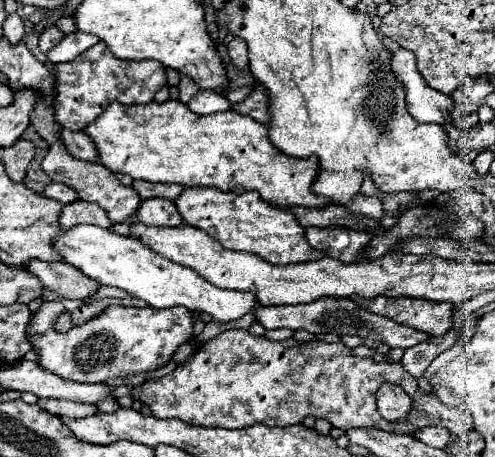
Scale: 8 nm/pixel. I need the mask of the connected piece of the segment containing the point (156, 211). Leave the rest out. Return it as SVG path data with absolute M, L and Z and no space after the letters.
M161 197L145 199L137 211L137 219L143 225L157 225L157 227L177 227L183 223L175 203Z

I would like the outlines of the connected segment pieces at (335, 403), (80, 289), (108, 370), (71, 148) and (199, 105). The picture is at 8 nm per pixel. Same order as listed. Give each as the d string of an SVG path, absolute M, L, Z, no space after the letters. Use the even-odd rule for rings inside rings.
M223 331L199 351L185 361L183 365L177 365L177 369L163 377L143 383L133 391L133 399L143 401L151 407L153 415L159 419L181 419L185 423L193 425L213 425L223 429L241 429L257 423L273 425L273 427L287 427L301 423L307 415L313 417L327 417L333 427L349 429L349 427L377 427L391 433L413 433L419 427L425 425L441 425L451 431L453 437L467 435L473 431L473 417L459 409L443 405L435 395L421 395L417 391L417 381L405 373L401 363L387 363L387 361L373 361L371 357L353 357L349 353L349 347L343 343L325 343L325 341L309 341L299 343L297 339L287 341L269 341L267 337L255 337L249 331ZM381 383L395 383L401 385L413 399L413 411L409 419L399 423L389 423L383 417L379 417L377 411L377 389Z
M31 259L25 265L25 271L37 275L41 279L41 285L51 289L53 293L65 297L65 299L89 299L99 287L97 281L85 277L75 267L69 267L69 263L45 263L39 259Z
M43 303L31 315L27 339L39 355L41 367L55 375L77 383L103 383L117 377L135 377L149 373L171 361L173 353L193 337L193 317L185 307L153 309L153 307L123 307L111 305L97 317L85 321L67 333L53 331L53 323L65 311L61 303Z
M61 127L61 129L59 129L59 135L61 135L61 141L65 143L67 151L69 151L73 157L83 159L83 161L97 161L97 159L95 159L97 151L95 151L95 147L93 147L93 141L91 141L85 133L81 133L81 131L69 131L69 129Z
M205 89L199 91L187 105L197 115L211 115L211 113L227 111L231 107L231 103L227 101L225 95L221 95L217 91L205 91Z

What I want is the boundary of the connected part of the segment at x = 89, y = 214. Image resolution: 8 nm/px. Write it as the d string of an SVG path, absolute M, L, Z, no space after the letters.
M83 199L63 205L59 223L63 229L69 229L73 225L81 225L81 223L89 223L89 225L97 225L97 227L111 227L113 225L101 207L97 207L95 203L83 201Z

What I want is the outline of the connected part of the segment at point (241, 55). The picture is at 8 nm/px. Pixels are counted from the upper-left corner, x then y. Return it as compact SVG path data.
M233 39L229 45L227 45L227 53L229 53L229 59L231 63L239 69L239 71L247 71L249 67L249 59L247 59L247 45L241 41L241 39Z

